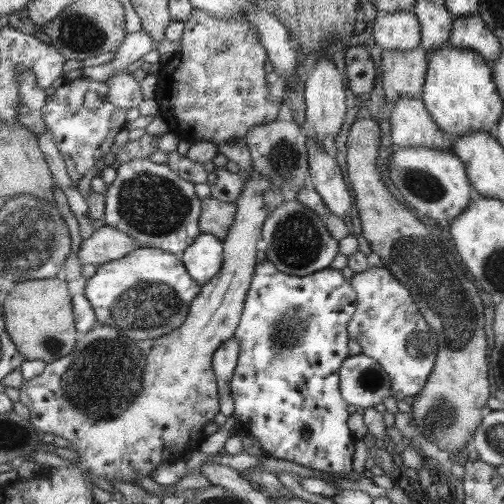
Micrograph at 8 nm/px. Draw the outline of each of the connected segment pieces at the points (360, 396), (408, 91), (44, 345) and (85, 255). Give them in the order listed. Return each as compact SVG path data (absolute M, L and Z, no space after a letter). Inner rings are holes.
M362 353L348 356L340 368L341 396L358 411L372 408L391 394L388 375Z
M421 46L411 50L382 50L381 72L384 98L391 104L401 97L421 99L428 74L428 54Z
M57 277L17 282L2 297L8 333L26 361L41 360L51 364L72 354L79 343L74 297L69 294L67 283Z
M105 224L97 229L91 238L82 240L77 250L77 258L81 266L99 266L113 260L121 260L139 247L139 243L129 233Z

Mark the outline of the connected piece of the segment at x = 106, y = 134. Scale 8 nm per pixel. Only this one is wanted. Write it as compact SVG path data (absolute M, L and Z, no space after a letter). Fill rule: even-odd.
M84 76L74 81L65 81L63 85L56 89L56 92L48 97L47 104L43 108L43 114L47 126L57 140L57 147L61 150L68 173L73 182L77 184L89 170L98 168L101 158L111 152L115 147L115 138L121 130L126 128L127 112L123 108L113 103L107 103L110 86L105 82L97 82ZM89 90L98 93L98 96L105 103L99 109L91 110L83 106L85 104L85 94Z

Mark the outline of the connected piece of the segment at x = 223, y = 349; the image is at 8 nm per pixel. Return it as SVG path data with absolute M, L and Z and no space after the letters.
M233 339L227 340L217 348L212 357L212 372L215 374L216 392L219 394L220 412L225 418L232 415L234 410L231 381L239 359L238 343Z

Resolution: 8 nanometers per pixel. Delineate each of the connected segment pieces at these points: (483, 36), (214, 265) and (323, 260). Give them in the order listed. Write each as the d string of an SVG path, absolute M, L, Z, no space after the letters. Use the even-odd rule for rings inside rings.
M478 12L454 18L448 44L455 48L471 49L490 63L501 54L501 46L497 38L493 36L493 32Z
M200 233L181 254L180 260L189 276L203 285L223 266L223 242L213 234Z
M297 200L280 201L261 227L261 236L265 242L265 260L274 264L277 272L291 276L307 276L327 268L338 253L338 241L333 240L332 234L323 226L321 217Z

